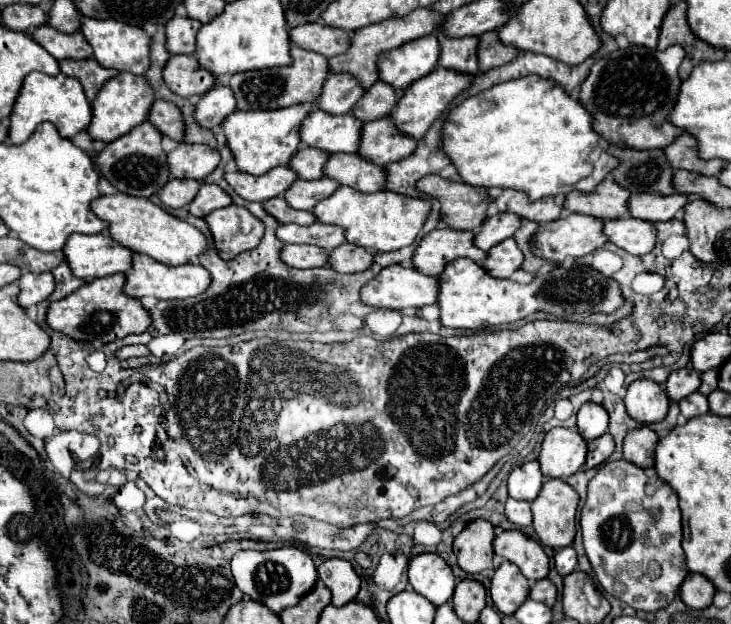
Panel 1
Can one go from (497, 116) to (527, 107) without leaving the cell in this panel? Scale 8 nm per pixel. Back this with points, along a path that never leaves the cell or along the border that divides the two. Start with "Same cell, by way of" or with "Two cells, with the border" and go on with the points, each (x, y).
Same cell, by way of (512, 111)

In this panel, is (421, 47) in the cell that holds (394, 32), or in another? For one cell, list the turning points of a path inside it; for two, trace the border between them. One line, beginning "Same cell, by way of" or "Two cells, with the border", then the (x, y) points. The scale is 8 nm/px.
Two cells, with the border (379, 79), (376, 60), (381, 53), (399, 48), (412, 40), (416, 40), (416, 38), (426, 37), (435, 33)

